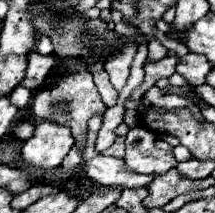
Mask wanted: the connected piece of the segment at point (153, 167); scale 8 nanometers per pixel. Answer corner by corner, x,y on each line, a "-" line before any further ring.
132,127
126,135
126,167
132,173
166,173
178,161
172,153
166,153
156,147
156,135
148,129

